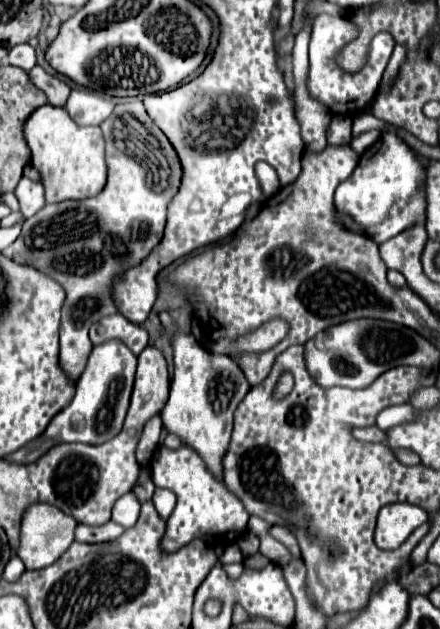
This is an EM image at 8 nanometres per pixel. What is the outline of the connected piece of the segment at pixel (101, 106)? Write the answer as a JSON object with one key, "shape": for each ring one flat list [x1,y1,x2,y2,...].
{"shape":[[72,90,66,102,66,112,80,126,98,126,102,124,114,110,114,102,110,96,90,90]]}

